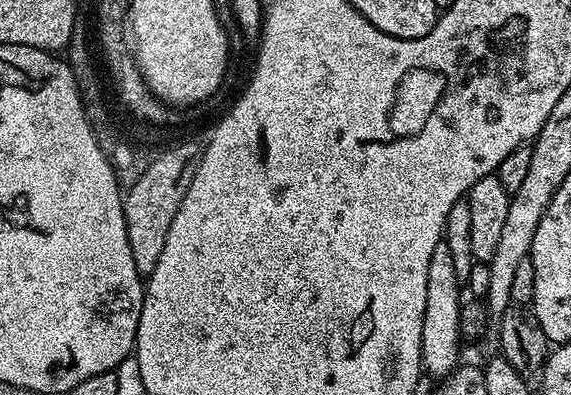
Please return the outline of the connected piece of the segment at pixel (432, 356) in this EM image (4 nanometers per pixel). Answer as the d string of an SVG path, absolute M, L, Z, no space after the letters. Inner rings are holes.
M444 239L436 243L432 260L428 263L428 295L424 299L424 331L422 332L422 367L430 377L445 379L458 368L458 352L464 347L460 317L463 307L464 285L452 260L452 251Z

